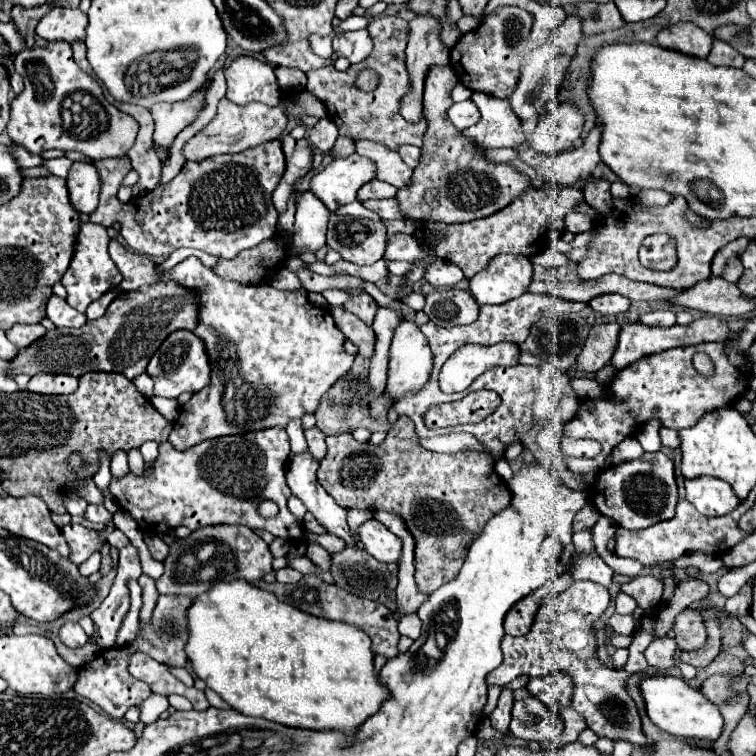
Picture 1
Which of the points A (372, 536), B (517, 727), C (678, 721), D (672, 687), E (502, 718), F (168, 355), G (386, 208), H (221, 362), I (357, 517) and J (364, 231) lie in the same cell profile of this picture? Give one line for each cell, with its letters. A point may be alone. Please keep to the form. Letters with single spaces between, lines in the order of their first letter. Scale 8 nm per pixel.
A
B
C D
E
F
G
H
I
J

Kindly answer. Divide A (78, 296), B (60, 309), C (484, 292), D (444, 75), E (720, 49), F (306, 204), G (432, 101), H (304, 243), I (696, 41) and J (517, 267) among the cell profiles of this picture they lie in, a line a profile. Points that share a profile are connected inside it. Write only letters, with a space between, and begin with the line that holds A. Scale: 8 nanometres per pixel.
A
B
C J
D G
E
F H
I

